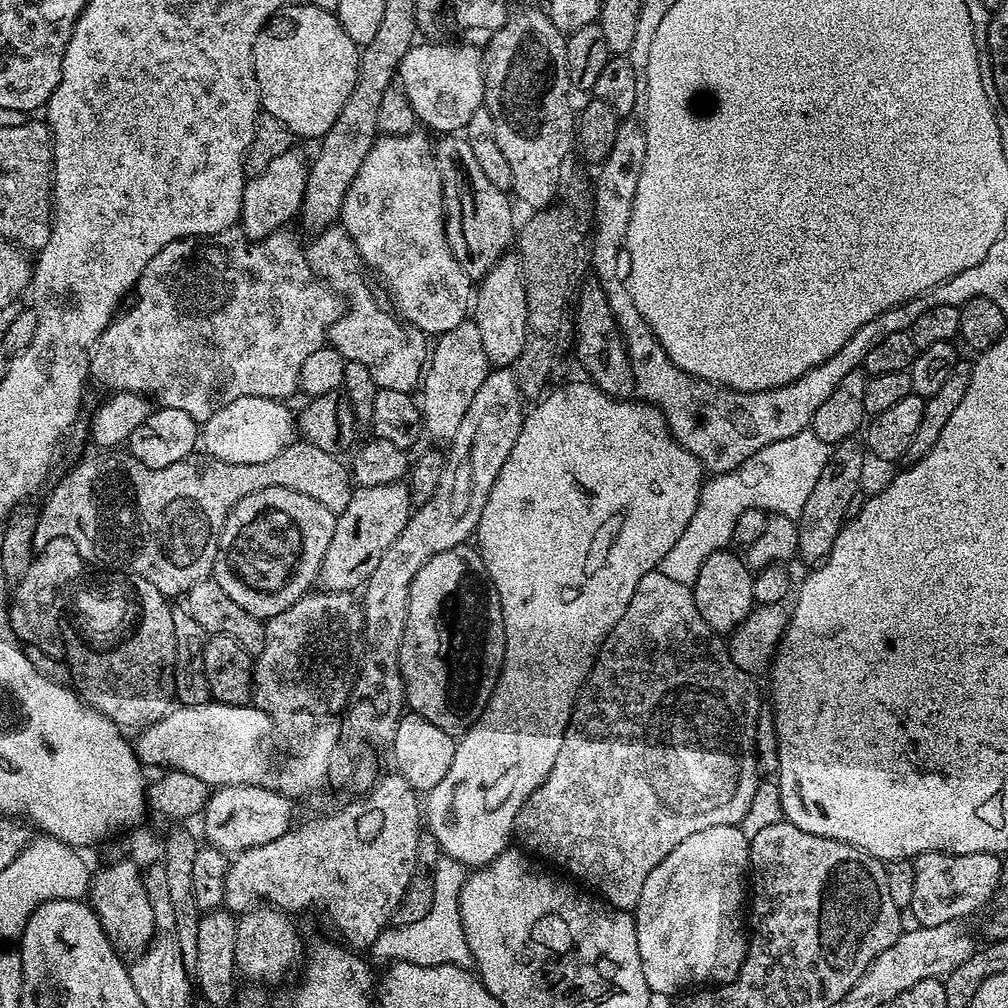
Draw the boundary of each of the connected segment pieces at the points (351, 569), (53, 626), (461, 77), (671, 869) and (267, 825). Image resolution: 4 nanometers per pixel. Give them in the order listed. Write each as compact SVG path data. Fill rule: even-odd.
M407 483L357 487L346 510L336 517L334 538L326 550L326 558L322 558L319 587L325 592L349 594L363 589L378 562L382 562L382 554L386 554L386 550L394 546L394 538L402 534L413 511L412 493L408 491Z
M54 538L45 548L35 553L30 570L26 570L22 582L15 585L8 610L8 620L21 645L28 648L38 647L45 655L55 658L63 653L64 636L60 632L60 624L62 628L60 591L64 587L67 589L81 575L79 572L83 568L86 568L86 561L78 554L78 546L74 546L70 538Z
M413 44L411 50L402 58L398 71L398 87L407 98L417 121L425 129L433 128L436 134L456 134L464 129L466 122L484 102L484 73L482 71L482 52L472 44Z
M734 824L710 826L698 834L690 834L690 838L682 838L645 878L634 915L638 958L642 958L642 974L646 974L646 986L651 992L675 997L676 992L683 993L693 986L728 984L740 973L749 942L745 925L744 928L740 925L740 907L746 904L746 881L750 876L750 840L742 829Z
M239 784L213 791L206 809L208 824L212 827L211 847L235 854L259 844L274 842L274 838L286 834L293 827L292 808L288 800L287 795L271 788L261 788L259 784Z

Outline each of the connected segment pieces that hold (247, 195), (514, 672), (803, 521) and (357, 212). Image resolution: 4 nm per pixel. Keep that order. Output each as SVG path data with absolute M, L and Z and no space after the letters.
M298 148L289 149L286 154L278 155L266 166L262 175L249 179L242 194L242 210L238 221L239 227L250 240L261 240L270 234L281 231L297 219L304 201L308 164L304 154Z
M579 379L565 388L554 389L548 397L545 395L539 401L541 404L525 415L524 429L518 434L514 450L510 450L510 458L502 462L498 478L494 478L494 486L486 498L482 518L474 533L474 544L486 566L486 574L500 595L502 622L506 629L506 659L500 668L500 682L492 691L492 701L484 707L484 715L478 717L476 723L471 724L468 731L459 737L458 747L454 750L454 762L446 778L438 782L434 790L426 793L426 828L435 836L437 849L472 870L489 864L499 852L509 847L508 836L510 840L516 826L516 812L523 806L532 789L547 778L550 766L554 766L554 758L562 747L564 729L572 717L574 694L580 691L589 668L594 666L598 645L604 641L606 630L613 628L621 612L626 610L634 595L637 580L641 580L645 572L653 571L654 566L659 565L660 558L674 546L674 542L682 538L684 525L690 522L692 509L700 501L701 466L684 451L681 444L676 443L661 413L654 410L651 404L636 402L632 408L632 432L624 432L624 408L620 405L623 403L617 397L606 396L602 390L590 386L587 379Z
M859 439L843 440L841 444L831 449L830 459L822 470L818 482L814 485L814 491L806 500L806 506L802 508L798 517L800 529L799 559L805 560L808 566L819 565L830 554L834 546L834 538L838 538L841 528L846 523L846 505L850 503L850 497L855 492L861 491L860 479L864 476L864 456L866 448Z
M413 130L405 136L381 135L377 139L366 154L366 162L362 162L358 174L354 174L354 182L348 184L338 220L352 239L361 261L384 275L384 284L390 288L392 300L396 303L395 311L413 329L424 334L439 334L454 330L469 315L470 281L462 266L458 266L458 258L452 256L444 233L444 195L440 171L436 165L433 141L428 141L423 134L423 131Z

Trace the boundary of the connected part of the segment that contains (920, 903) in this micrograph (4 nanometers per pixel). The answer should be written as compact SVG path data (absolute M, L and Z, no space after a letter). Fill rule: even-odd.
M927 852L912 860L914 866L914 898L910 905L921 928L963 921L963 916L976 912L992 895L1000 882L1001 857L989 852L951 856L945 852Z

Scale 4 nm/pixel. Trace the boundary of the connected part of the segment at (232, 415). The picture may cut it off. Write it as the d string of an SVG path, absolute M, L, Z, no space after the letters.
M238 398L238 402L230 402L230 406L222 406L208 420L203 421L199 443L207 455L218 458L222 462L270 462L284 447L294 440L294 416L288 413L287 403L270 398Z

